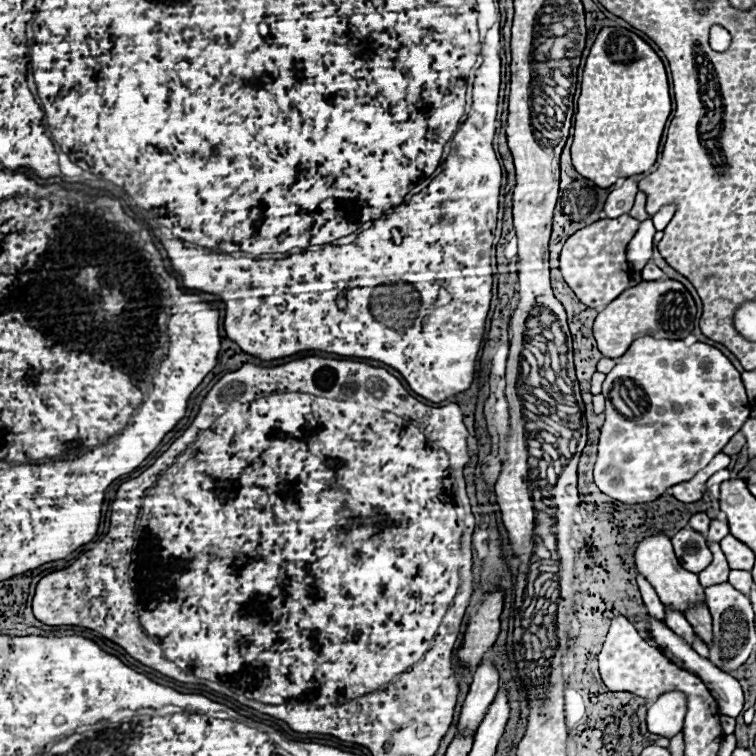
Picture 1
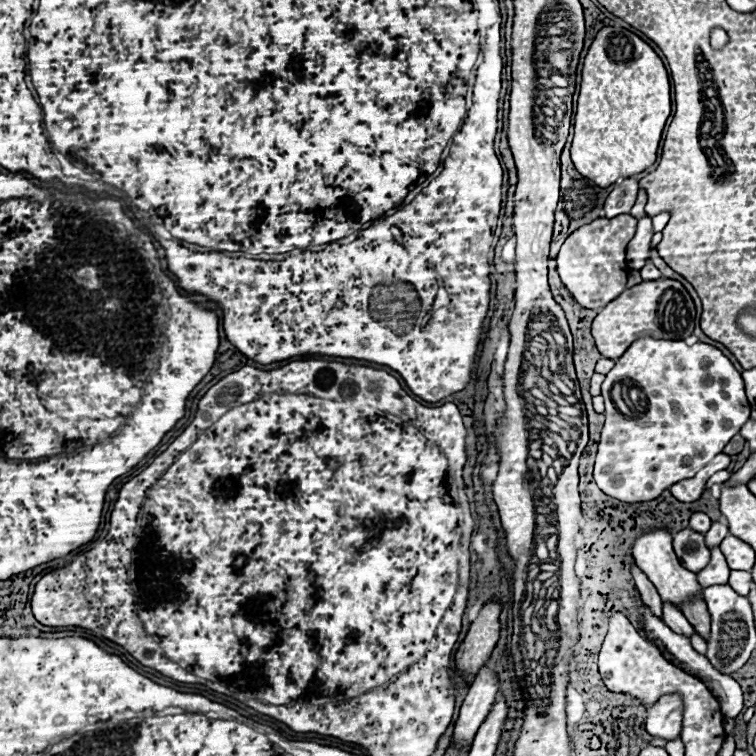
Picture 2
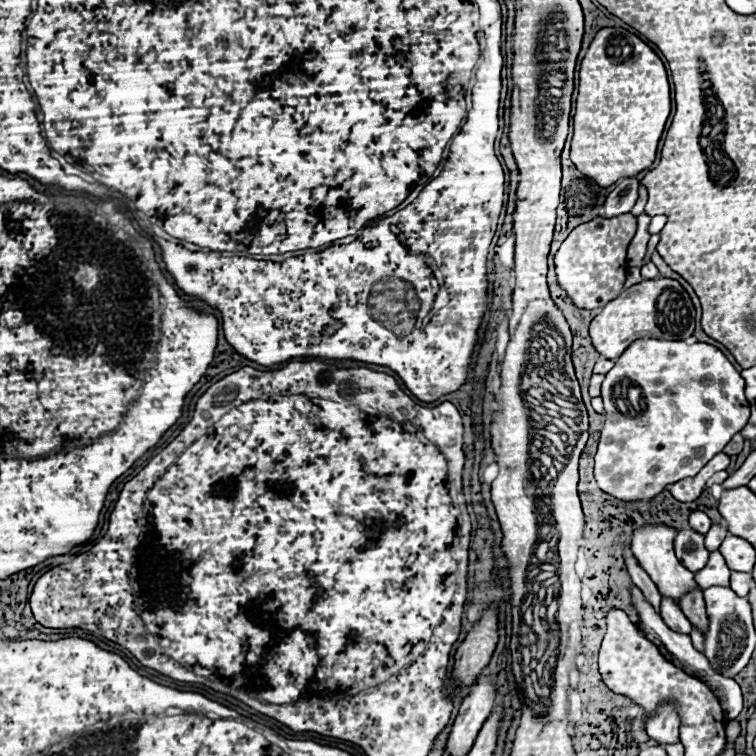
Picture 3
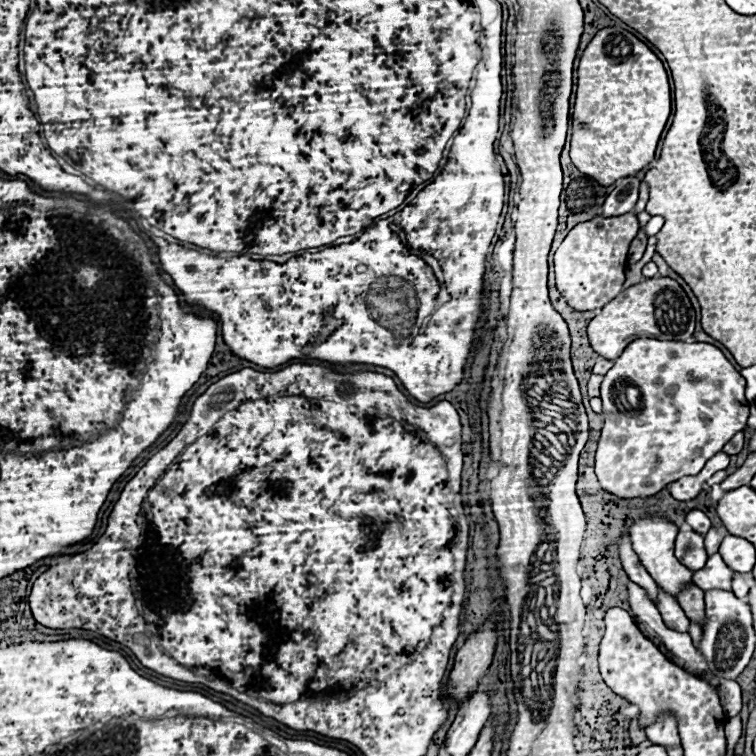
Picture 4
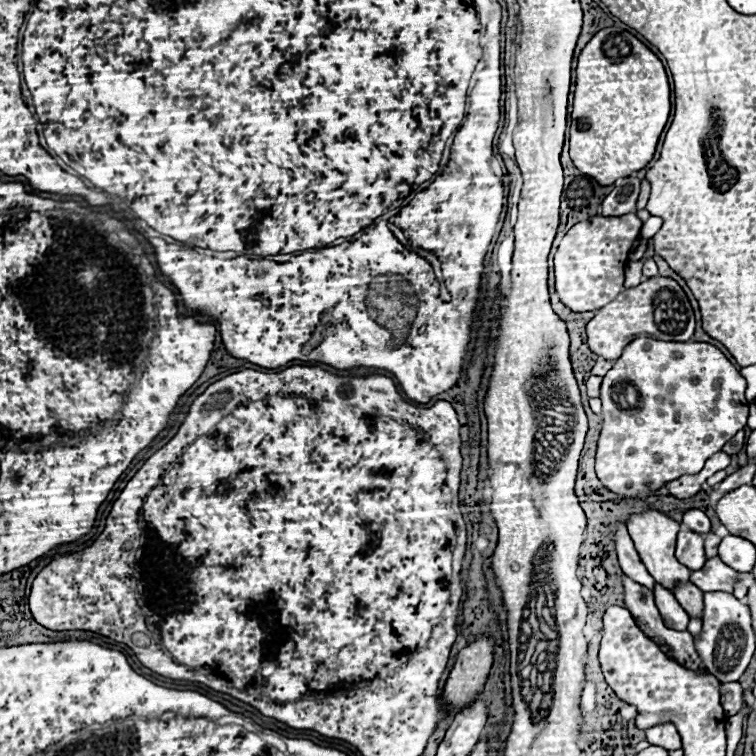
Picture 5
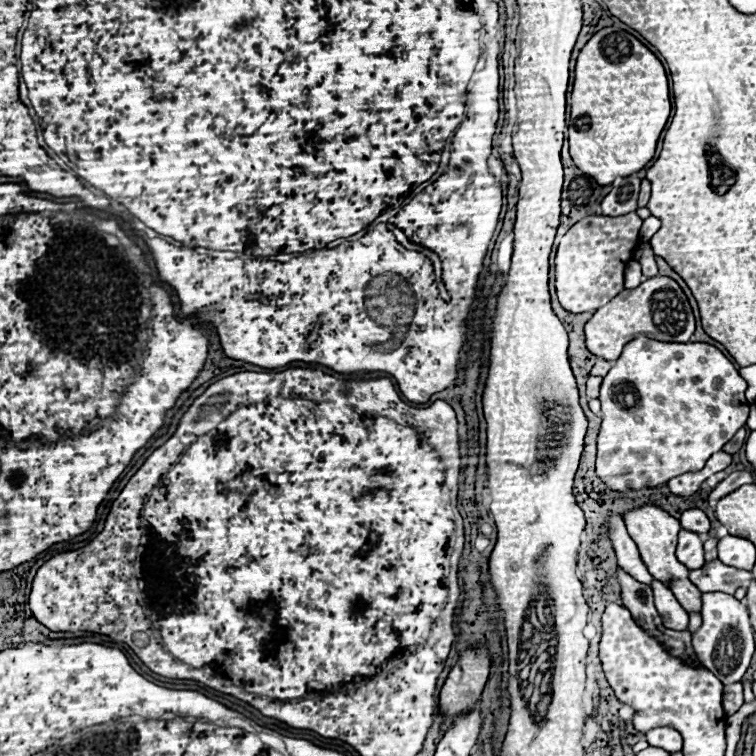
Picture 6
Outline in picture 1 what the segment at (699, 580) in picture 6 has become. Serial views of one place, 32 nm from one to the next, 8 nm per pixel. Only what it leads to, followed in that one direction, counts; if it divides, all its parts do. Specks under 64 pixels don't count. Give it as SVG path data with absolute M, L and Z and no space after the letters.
M710 544L710 550L712 550L712 554L714 554L714 560L710 562L710 566L706 566L706 568L698 574L700 584L702 584L704 588L708 588L710 584L728 582L728 572L730 572L728 562L726 562L720 546L718 546L718 544Z

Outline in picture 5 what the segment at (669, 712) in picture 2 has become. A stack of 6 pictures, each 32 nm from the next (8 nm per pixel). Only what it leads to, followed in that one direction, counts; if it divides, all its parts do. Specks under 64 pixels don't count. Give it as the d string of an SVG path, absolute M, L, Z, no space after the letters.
M660 724L660 726L646 730L646 740L650 744L658 744L660 748L666 748L666 750L682 748L682 740L680 740L680 734L676 732L674 724Z

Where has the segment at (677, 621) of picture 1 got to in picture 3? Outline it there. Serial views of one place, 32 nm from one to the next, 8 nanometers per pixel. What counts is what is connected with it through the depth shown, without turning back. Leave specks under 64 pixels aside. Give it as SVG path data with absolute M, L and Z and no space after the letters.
M662 596L662 602L660 602L660 614L666 622L668 628L672 628L674 632L682 632L682 634L690 634L692 630L692 624L686 620L686 616L682 614L682 610L678 608L678 604L674 600L668 600Z

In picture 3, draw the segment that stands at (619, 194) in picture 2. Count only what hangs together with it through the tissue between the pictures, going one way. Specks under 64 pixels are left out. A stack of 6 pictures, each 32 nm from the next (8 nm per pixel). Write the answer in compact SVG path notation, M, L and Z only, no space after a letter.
M622 178L616 182L616 188L608 194L604 202L604 218L614 218L620 214L628 214L638 198L638 178Z

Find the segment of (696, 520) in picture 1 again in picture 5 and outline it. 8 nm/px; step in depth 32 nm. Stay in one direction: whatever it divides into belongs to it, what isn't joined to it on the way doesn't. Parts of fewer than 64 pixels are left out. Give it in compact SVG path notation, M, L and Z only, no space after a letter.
M692 508L692 510L688 510L682 516L682 526L690 528L692 532L698 532L698 534L710 532L710 520L708 520L708 516L702 510L698 510L698 508Z

